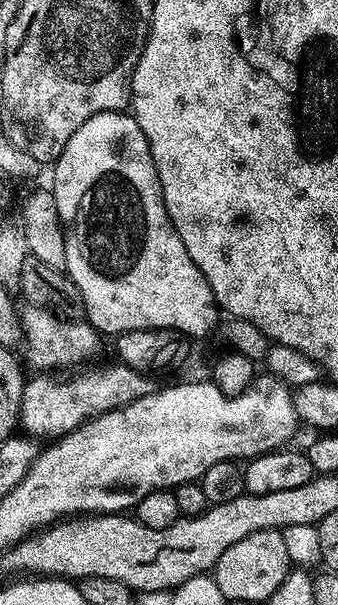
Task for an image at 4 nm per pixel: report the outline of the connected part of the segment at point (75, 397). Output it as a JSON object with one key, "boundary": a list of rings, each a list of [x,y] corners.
{"boundary":[[[111,362],[105,368],[96,368],[93,372],[84,372],[73,380],[51,380],[48,376],[36,376],[24,385],[22,402],[20,403],[20,424],[23,431],[29,437],[41,438],[40,436],[52,436],[48,438],[61,438],[66,433],[79,428],[86,420],[93,420],[107,412],[113,412],[116,408],[125,408],[130,402],[138,402],[150,391],[149,377],[145,373],[134,370],[130,366],[119,362]]]}

